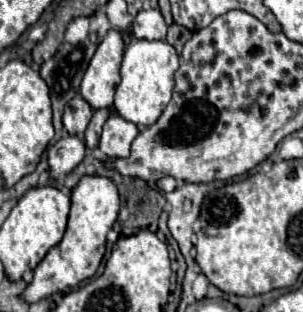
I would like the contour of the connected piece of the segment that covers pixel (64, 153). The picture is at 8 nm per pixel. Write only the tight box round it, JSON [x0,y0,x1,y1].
[48,134,86,178]

